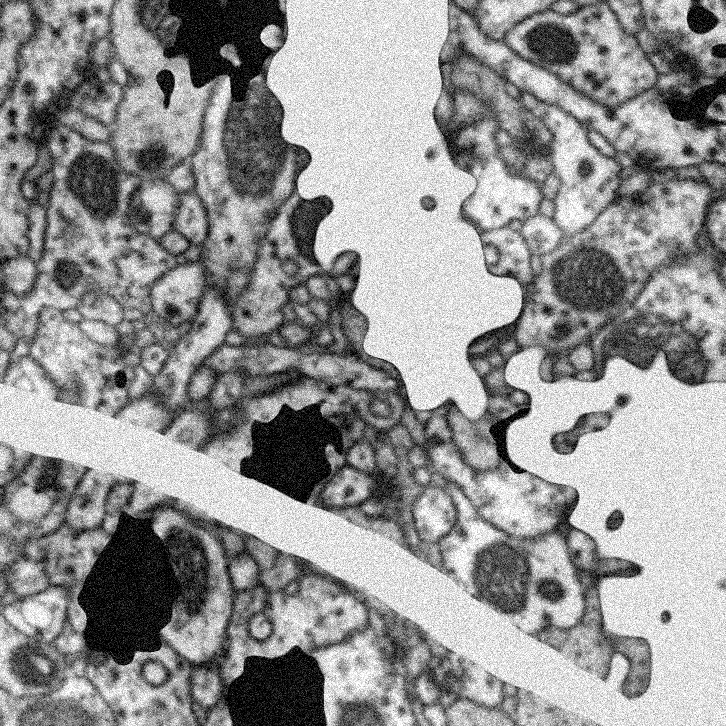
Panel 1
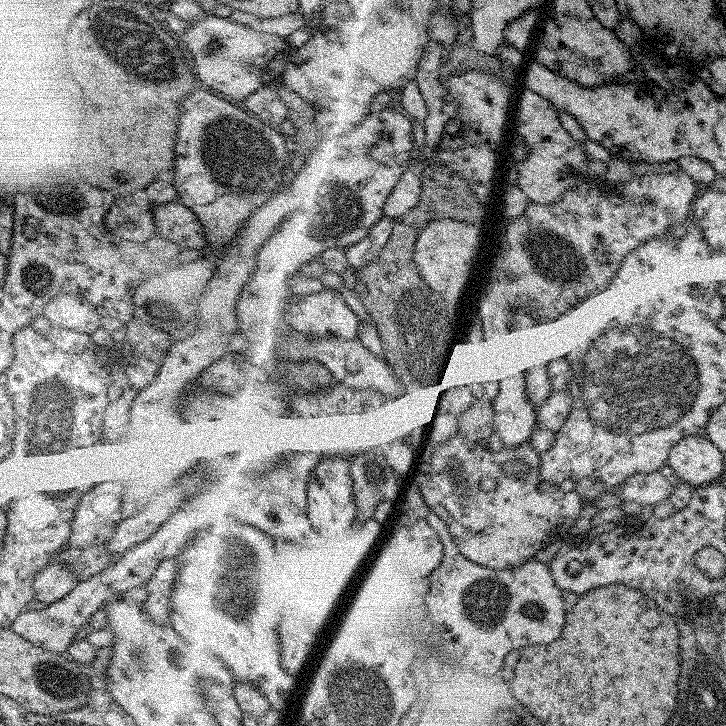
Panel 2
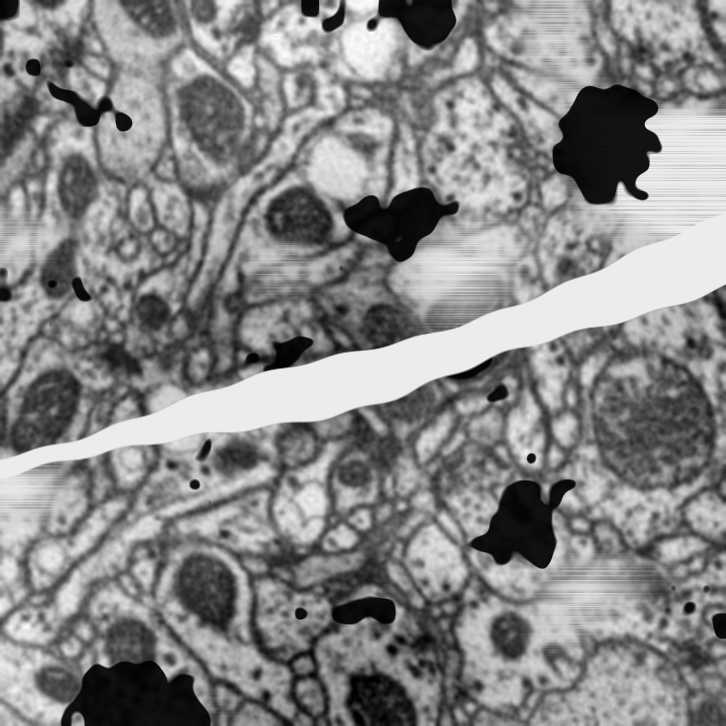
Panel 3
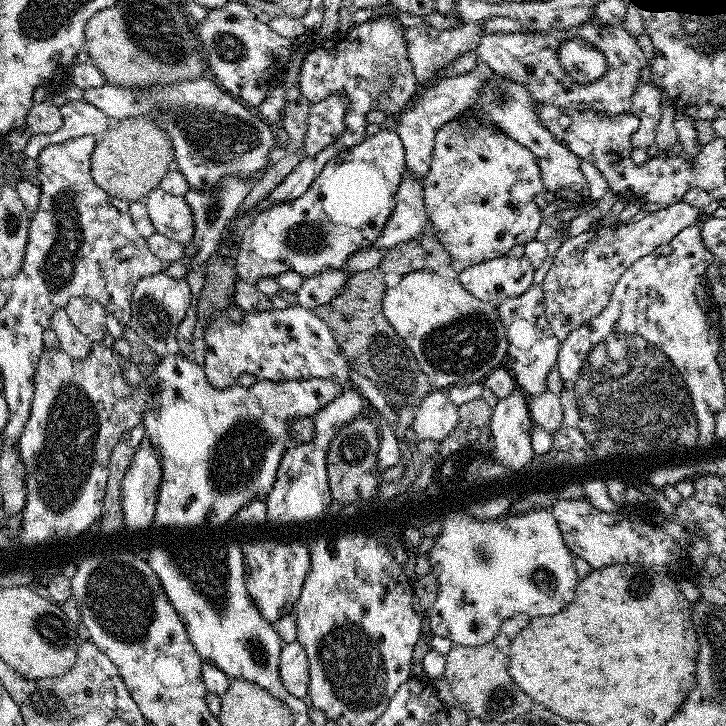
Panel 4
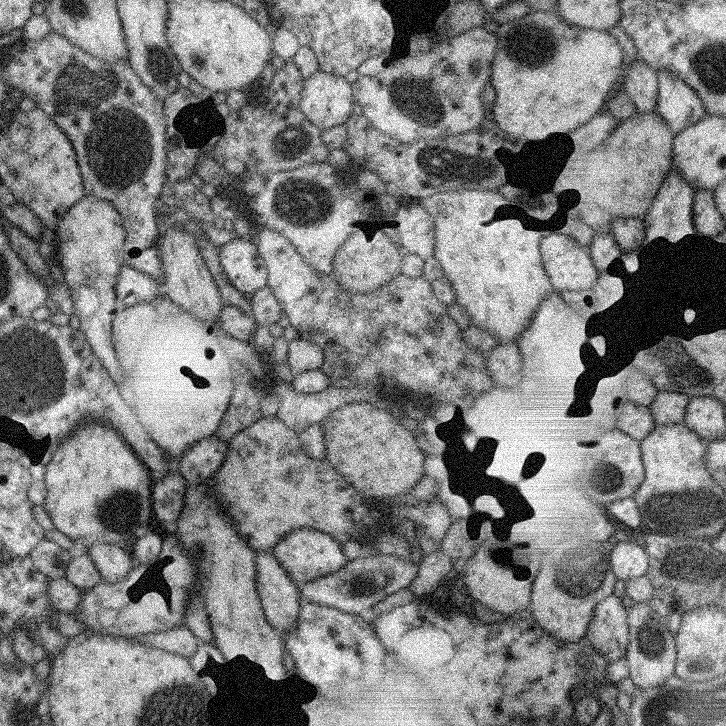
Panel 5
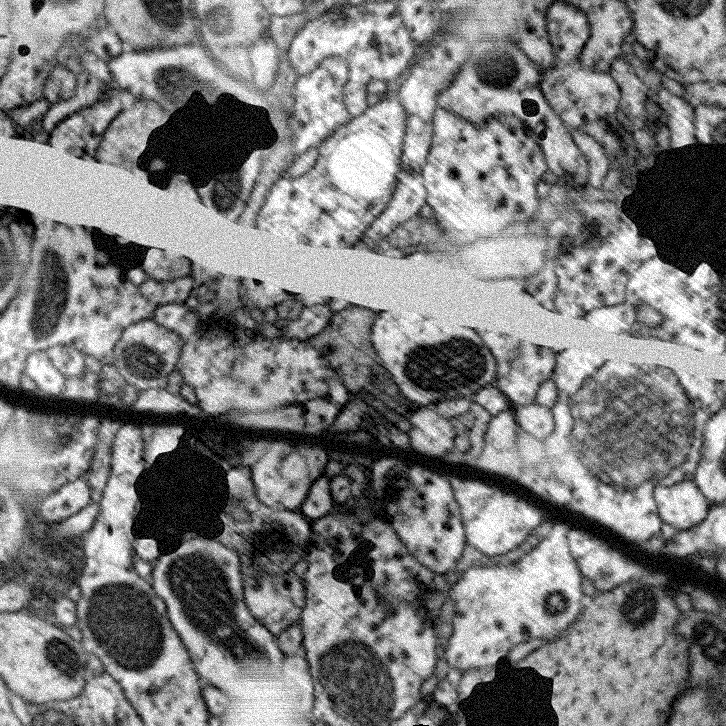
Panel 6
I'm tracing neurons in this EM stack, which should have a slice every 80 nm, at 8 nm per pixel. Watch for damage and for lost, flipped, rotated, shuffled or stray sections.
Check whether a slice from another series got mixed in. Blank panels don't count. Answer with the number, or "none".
5

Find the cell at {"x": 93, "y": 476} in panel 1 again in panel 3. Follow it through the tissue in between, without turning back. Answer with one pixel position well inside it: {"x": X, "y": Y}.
{"x": 72, "y": 502}

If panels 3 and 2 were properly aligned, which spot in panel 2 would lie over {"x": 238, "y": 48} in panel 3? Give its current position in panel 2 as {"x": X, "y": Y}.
{"x": 257, "y": 85}

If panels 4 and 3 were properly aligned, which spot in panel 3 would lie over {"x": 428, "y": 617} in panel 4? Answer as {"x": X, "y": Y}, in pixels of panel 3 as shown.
{"x": 457, "y": 679}

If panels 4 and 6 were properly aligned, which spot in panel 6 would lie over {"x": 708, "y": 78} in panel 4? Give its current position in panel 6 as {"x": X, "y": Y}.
{"x": 684, "y": 40}

